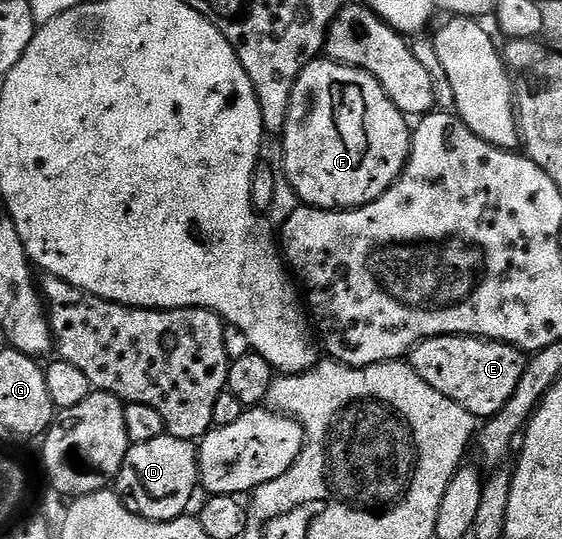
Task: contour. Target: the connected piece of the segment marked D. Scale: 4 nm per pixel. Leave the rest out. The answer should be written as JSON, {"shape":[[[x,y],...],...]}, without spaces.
{"shape":[[[167,434],[153,438],[150,442],[131,445],[114,481],[116,495],[128,509],[141,516],[143,520],[177,520],[191,509],[188,507],[192,504],[192,495],[198,492],[200,471],[196,450],[197,445],[193,441],[174,438]]]}

